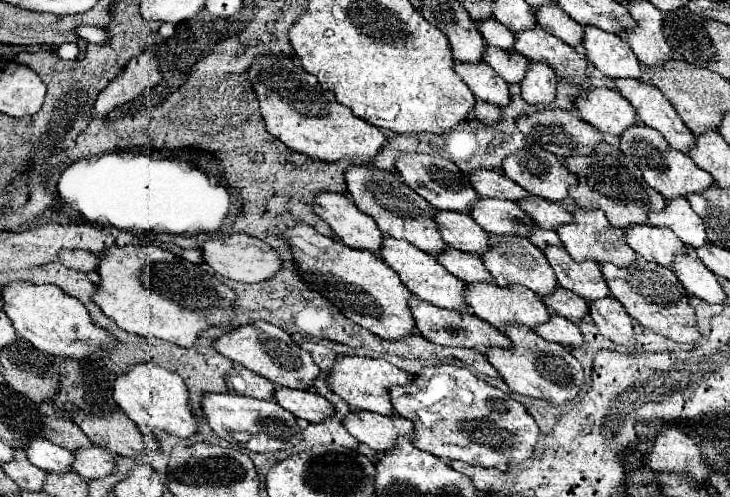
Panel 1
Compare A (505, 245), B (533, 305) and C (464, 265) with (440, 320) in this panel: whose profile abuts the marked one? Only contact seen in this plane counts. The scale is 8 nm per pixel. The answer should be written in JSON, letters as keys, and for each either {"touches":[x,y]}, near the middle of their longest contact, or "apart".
{"A":"apart","B":{"touches":[485,320]},"C":"apart"}

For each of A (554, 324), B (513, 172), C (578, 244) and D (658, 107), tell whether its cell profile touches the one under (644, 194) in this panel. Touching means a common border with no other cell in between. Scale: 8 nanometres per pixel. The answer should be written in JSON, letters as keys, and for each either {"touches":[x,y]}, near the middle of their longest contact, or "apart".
{"A":"apart","B":{"touches":[572,173]},"C":{"touches":[605,216]},"D":"apart"}

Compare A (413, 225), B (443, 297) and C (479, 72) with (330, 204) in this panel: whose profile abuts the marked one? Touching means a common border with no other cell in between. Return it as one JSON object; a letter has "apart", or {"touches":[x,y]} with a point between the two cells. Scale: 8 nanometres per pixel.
{"A":{"touches":[366,214]},"B":{"touches":[382,245]},"C":"apart"}

